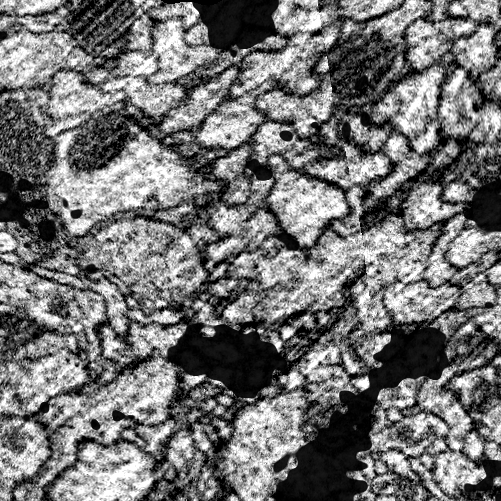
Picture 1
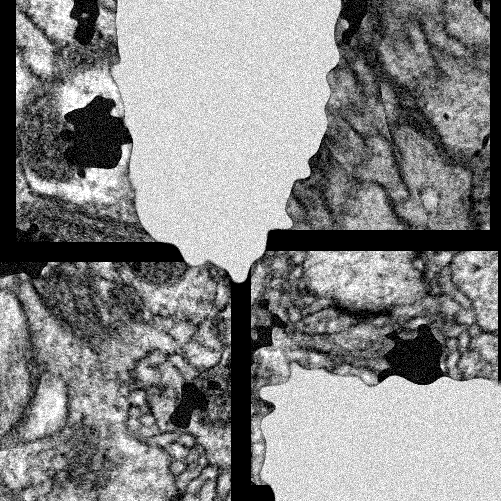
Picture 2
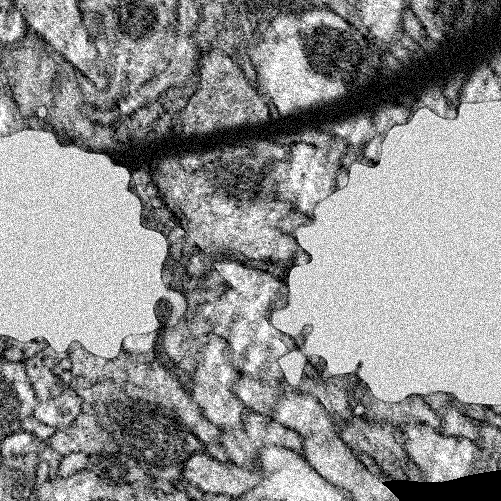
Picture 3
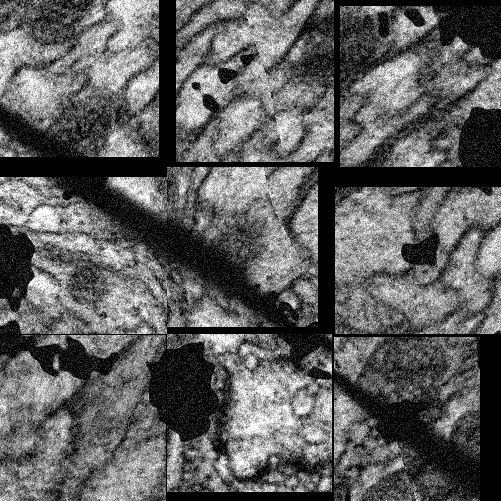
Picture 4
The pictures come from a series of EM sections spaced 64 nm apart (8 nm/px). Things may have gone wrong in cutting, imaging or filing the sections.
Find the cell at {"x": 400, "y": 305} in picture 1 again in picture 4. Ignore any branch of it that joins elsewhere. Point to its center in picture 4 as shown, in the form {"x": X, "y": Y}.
{"x": 419, "y": 306}

